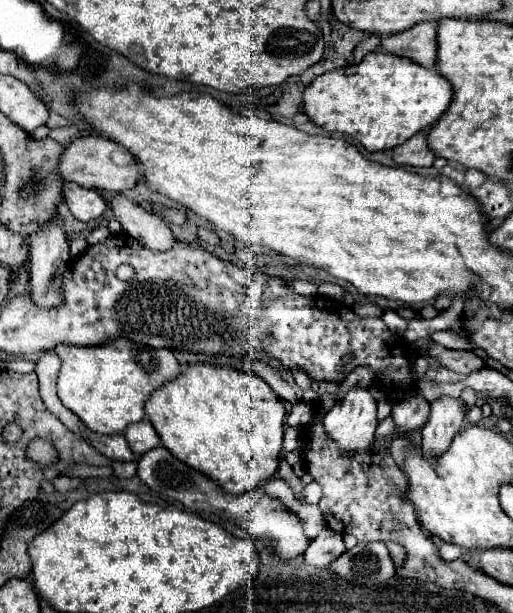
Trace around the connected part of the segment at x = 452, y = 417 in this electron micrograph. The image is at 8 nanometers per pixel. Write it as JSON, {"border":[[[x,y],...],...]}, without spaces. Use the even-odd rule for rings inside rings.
{"border":[[[441,396],[431,402],[431,414],[423,426],[423,452],[425,456],[437,456],[445,452],[465,424],[465,402],[461,398]]]}

